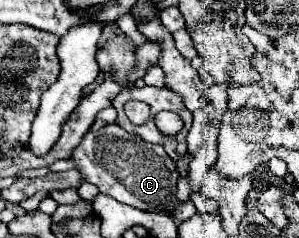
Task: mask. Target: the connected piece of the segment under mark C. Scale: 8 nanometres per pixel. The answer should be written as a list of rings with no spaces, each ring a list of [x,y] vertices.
[[[117,124],[105,126],[97,132],[87,132],[81,144],[71,152],[69,160],[75,162],[75,170],[79,170],[85,182],[95,184],[101,194],[107,194],[127,206],[147,212],[157,212],[159,208],[173,212],[175,204],[181,204],[175,198],[179,172],[163,146],[147,144],[141,138],[121,130]]]

